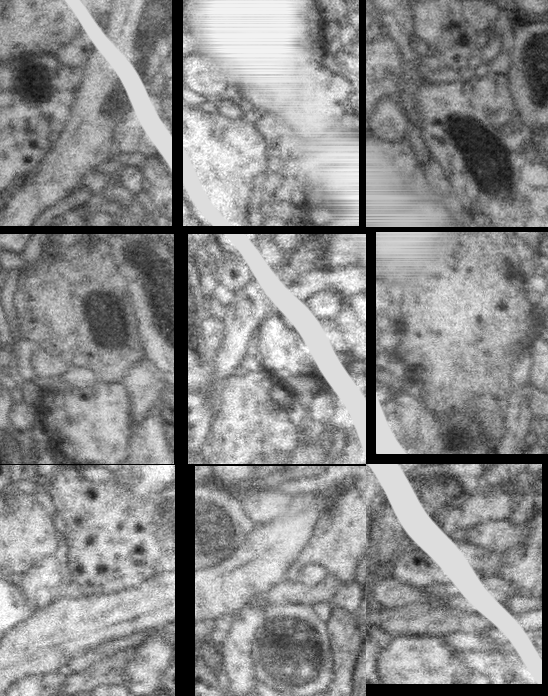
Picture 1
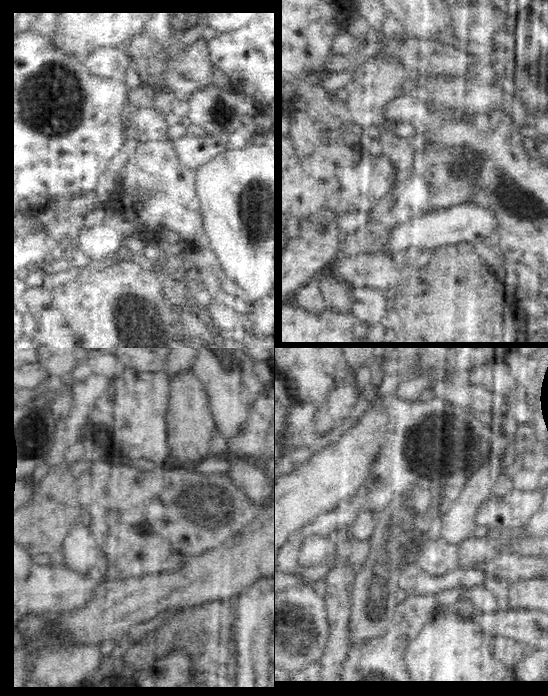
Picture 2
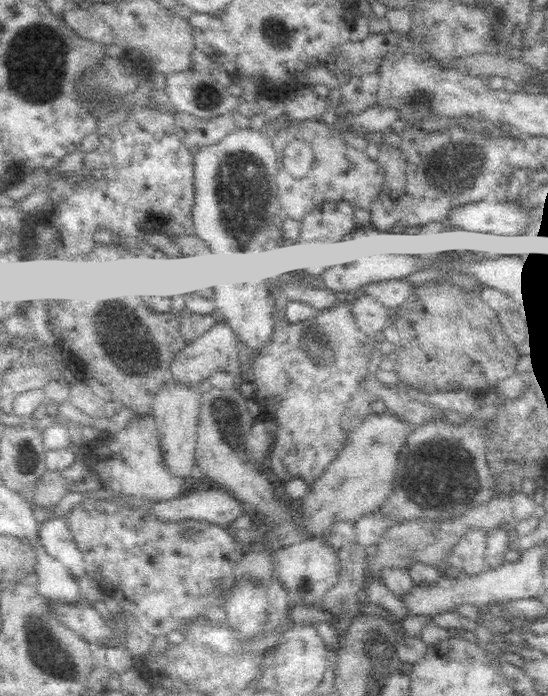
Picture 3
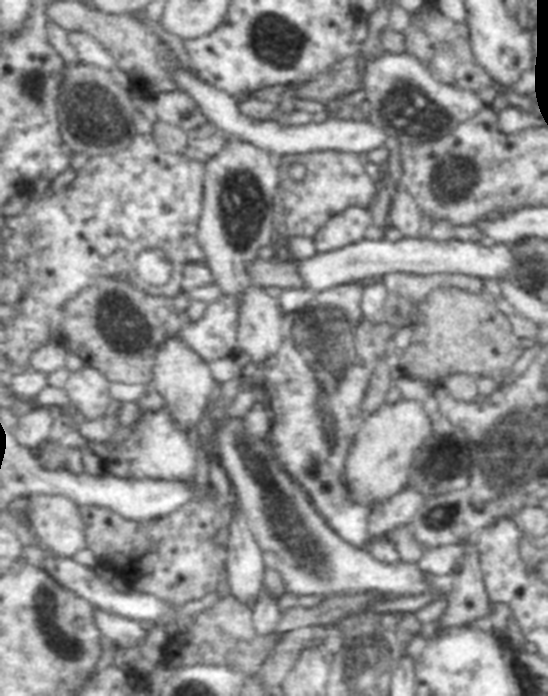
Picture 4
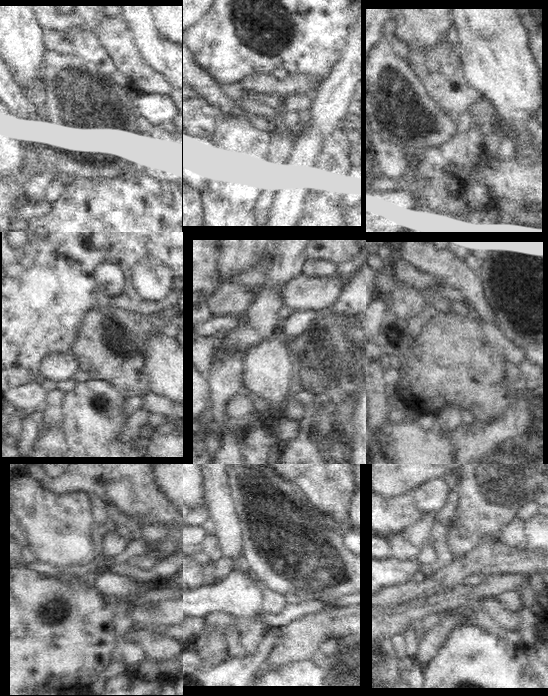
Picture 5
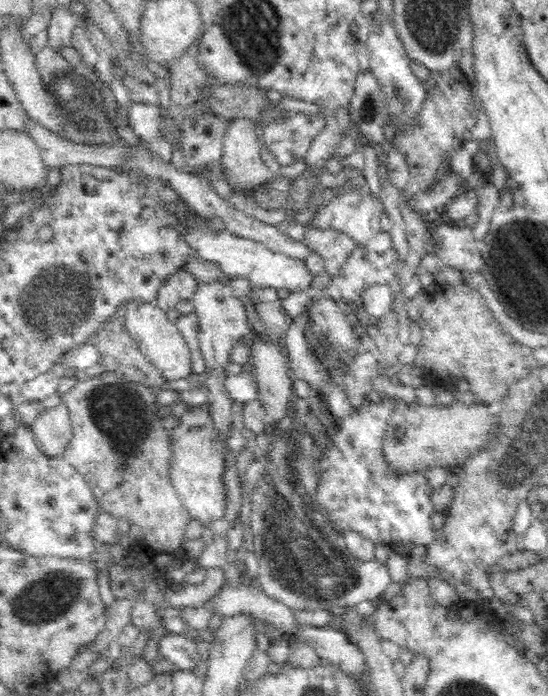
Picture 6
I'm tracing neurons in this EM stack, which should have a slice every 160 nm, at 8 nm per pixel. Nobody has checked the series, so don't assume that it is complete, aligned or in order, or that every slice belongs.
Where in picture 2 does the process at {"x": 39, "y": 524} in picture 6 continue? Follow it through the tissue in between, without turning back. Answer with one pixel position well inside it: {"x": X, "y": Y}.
{"x": 79, "y": 548}

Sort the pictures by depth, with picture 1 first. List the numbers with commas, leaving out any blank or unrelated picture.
1, 2, 3, 4, 5, 6

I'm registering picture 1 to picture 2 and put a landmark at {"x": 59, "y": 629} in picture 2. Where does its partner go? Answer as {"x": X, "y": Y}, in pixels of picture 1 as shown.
{"x": 22, "y": 649}

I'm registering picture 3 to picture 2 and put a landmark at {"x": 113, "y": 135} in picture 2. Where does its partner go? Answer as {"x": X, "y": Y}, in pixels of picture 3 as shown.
{"x": 100, "y": 100}

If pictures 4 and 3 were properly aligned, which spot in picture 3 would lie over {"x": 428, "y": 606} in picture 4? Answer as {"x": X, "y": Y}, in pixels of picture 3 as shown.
{"x": 428, "y": 618}

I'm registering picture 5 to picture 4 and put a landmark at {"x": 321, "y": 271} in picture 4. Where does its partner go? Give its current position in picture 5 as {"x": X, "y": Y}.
{"x": 329, "y": 287}

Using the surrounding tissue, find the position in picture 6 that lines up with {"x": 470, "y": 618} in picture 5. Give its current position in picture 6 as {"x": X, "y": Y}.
{"x": 465, "y": 620}

